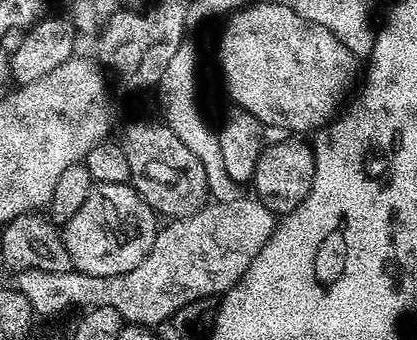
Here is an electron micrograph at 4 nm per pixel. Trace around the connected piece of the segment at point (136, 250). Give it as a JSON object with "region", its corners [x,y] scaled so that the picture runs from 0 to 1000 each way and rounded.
{"region":[[[309,538],[235,541],[230,559],[235,565],[211,568],[194,591],[211,612],[211,688],[182,753],[165,753],[163,765],[185,797],[213,812],[293,812],[345,771],[379,694],[384,659],[376,659],[374,626]]]}

